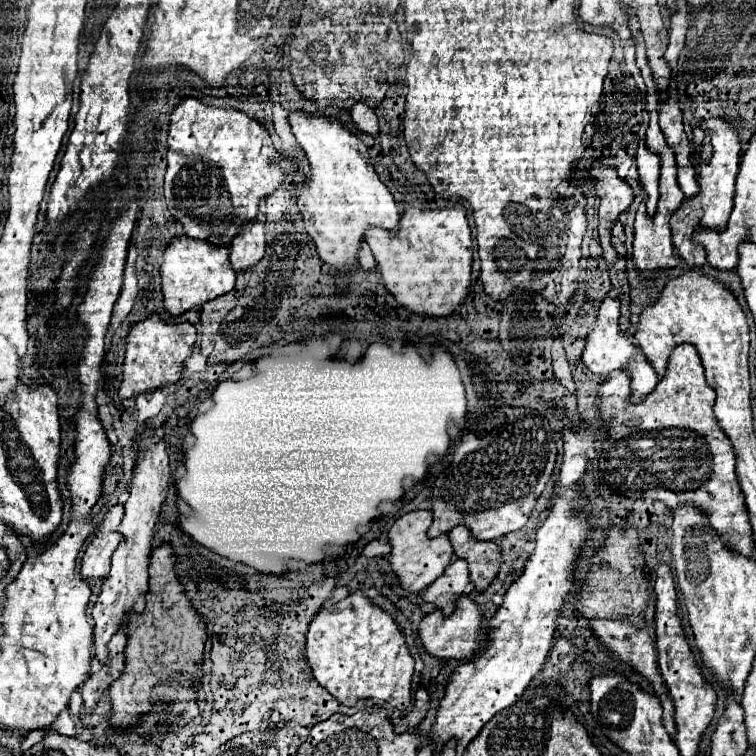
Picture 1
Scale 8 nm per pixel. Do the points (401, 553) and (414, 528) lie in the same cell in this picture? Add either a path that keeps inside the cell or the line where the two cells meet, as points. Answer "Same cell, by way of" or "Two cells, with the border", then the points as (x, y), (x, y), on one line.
Same cell, by way of (403, 541)

